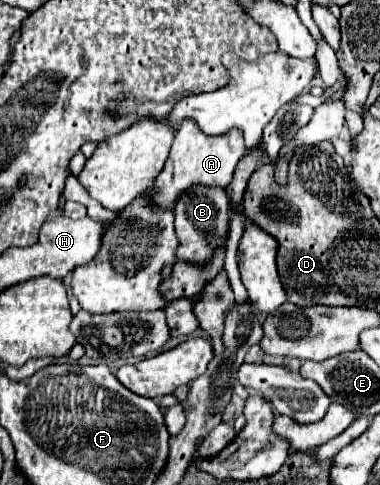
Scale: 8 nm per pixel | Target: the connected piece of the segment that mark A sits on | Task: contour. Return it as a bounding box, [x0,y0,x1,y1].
[154,121,246,209]

